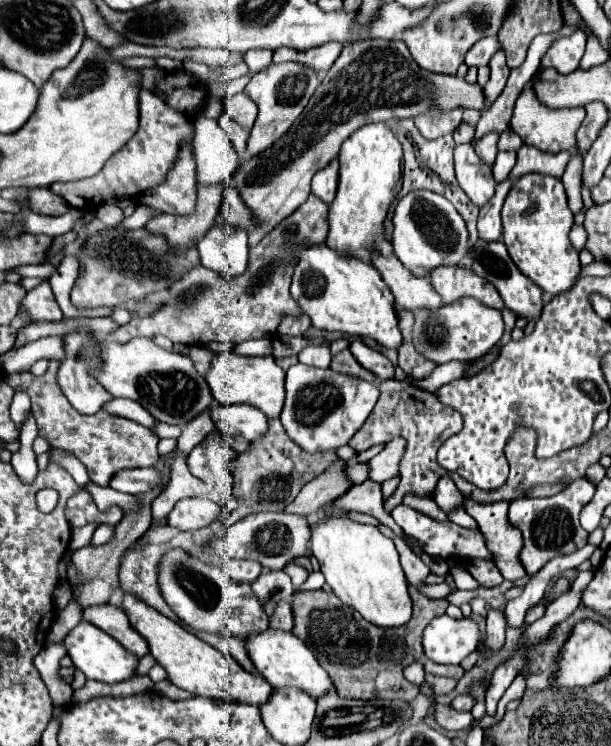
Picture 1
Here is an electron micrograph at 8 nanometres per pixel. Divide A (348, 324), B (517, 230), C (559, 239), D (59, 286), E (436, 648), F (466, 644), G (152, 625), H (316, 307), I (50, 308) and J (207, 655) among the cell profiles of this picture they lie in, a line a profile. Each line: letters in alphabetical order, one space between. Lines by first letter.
A H
B C
D
E F
G J
I

